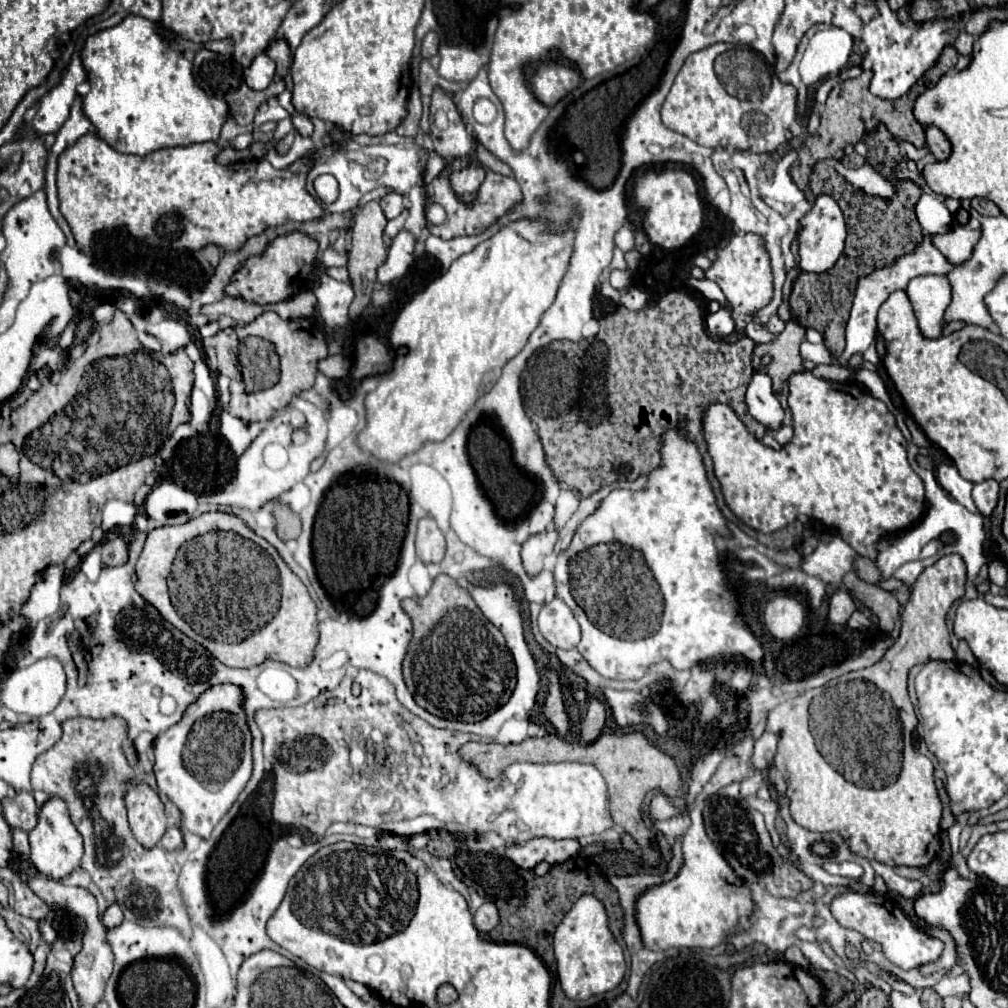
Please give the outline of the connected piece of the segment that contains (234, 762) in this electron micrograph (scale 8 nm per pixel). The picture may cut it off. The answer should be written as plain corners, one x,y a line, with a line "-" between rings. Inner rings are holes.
221,684
213,686
207,692
201,694
201,698
187,708
181,722
171,726
169,730
161,732
153,744
155,752
155,776
157,786
167,798
179,808
181,824
199,838
207,840
217,826
217,822
229,812
229,808
235,804
237,796
245,788
245,784
251,778
251,734
245,722
245,712
241,708
243,692
241,688
233,684

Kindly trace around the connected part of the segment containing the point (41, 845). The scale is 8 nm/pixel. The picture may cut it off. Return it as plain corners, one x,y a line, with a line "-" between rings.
49,798
43,804
43,808
39,810
39,824
29,832
29,844
31,844
31,864
39,874
47,878
61,880
79,866
79,860
83,856
83,838
69,820
67,804
61,798

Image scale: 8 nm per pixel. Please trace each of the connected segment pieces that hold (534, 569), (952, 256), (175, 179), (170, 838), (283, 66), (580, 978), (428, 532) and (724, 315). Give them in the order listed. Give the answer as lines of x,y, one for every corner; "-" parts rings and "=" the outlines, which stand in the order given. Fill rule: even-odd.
549,528
543,534
527,538
527,542
521,546
521,562
527,576
537,576
545,568
545,558
553,552
555,542
557,542
555,528
=
953,226
953,230
933,236
933,244
943,252
943,256
957,264
963,264
965,260
969,260
973,246
979,242
981,238
981,230
971,230
965,226
=
95,134
81,136
73,146
69,146
59,156
59,170
57,170
61,214
65,216
75,236
77,248
85,252
87,256
93,256
95,236
99,234
109,236
117,232
119,228
123,228
127,236
131,236
137,244
154,248
195,252
213,244
221,248
223,252
237,252
241,250
241,246
245,246
245,242
251,236
257,236
265,232
267,228
277,228
287,222
319,220
327,214
315,202
315,198
309,196
305,190
307,170
311,166
309,160
299,160
287,170
277,170
267,160
251,160
251,162
245,160
243,164
235,162
235,164
223,166
215,160
217,154
219,154
219,148
215,142
203,142
203,144
161,148
141,158
135,154
121,154
113,150
107,142
103,142
=
177,826
167,828
167,832
165,832
163,840
161,840
161,846
163,846
165,850
177,850
177,848
183,848
183,834
181,834
181,830
179,830
=
277,42
271,50
267,50
267,56
277,64
277,78
281,80
287,74
287,66
289,66
289,46
=
583,894
573,908
565,914
561,924
555,930
555,958
557,972
563,992
573,1000
587,1000
595,994
609,992
617,988
623,980
627,964
625,954
619,942
613,938
609,930
609,918
605,912
605,904
597,900
593,894
=
423,518
419,520
419,528
417,528
417,556
431,564
431,562
441,562
445,556
445,536
439,530
439,526
435,524
433,518
=
721,308
719,312
709,314
707,320
705,320
705,326
707,326
707,332
709,332
711,336
719,336
719,338
729,336
729,334
735,330
733,318
731,318
731,310

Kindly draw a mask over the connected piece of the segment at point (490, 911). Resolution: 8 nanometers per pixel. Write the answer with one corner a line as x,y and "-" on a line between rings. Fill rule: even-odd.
485,902
477,912
475,912
475,928
481,934
489,934
497,926
497,908
493,902

